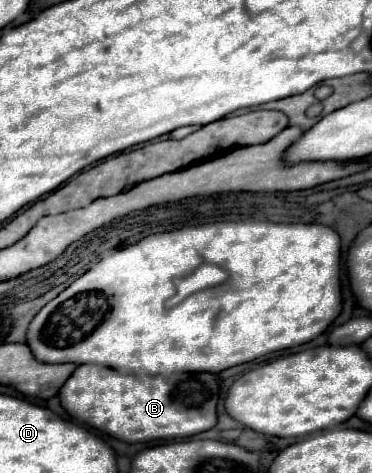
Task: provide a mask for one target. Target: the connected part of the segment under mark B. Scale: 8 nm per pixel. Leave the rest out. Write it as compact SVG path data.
M79 365L59 391L61 405L77 421L127 443L191 437L217 423L219 379L213 373L133 375L103 365Z

